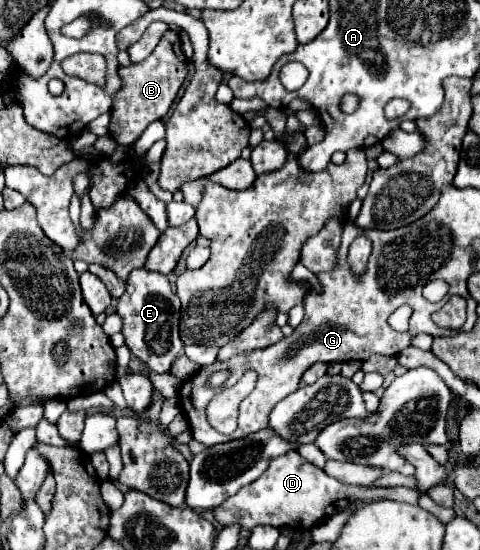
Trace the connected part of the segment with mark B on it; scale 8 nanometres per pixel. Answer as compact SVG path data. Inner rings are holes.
M166 31L162 35L160 43L156 45L156 49L150 53L150 57L146 57L142 63L136 63L134 67L132 65L120 67L118 75L122 79L122 87L112 97L110 135L116 139L118 145L130 147L152 121L162 119L168 113L180 85L184 83L184 79L188 75L188 65L186 65L186 57L180 49L178 33Z

